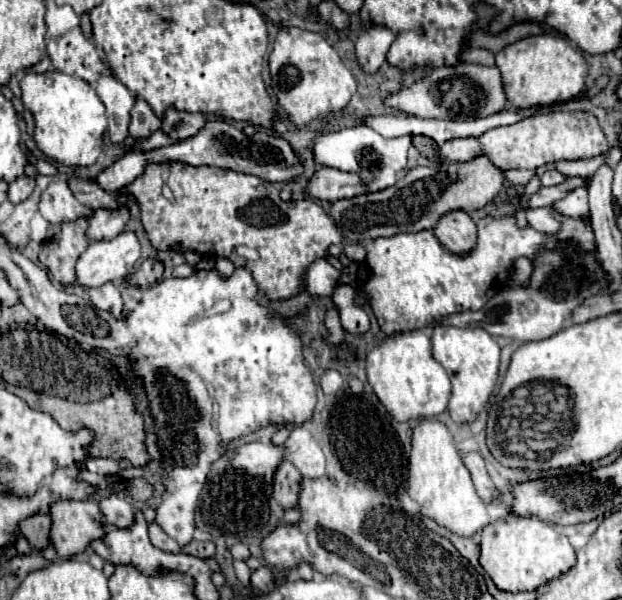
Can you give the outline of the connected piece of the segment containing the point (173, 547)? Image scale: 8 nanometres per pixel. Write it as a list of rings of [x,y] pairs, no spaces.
[[[155,523],[149,525],[149,539],[155,547],[159,547],[167,553],[179,553],[181,551],[179,543],[175,539],[171,539],[167,533],[163,533],[163,529],[159,529],[159,525],[155,525]]]

